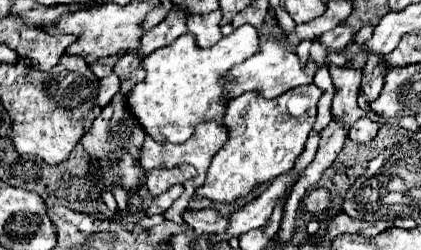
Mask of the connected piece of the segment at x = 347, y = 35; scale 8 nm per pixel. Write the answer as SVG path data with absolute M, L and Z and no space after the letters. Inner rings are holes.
M342 24L342 26L336 26L334 30L322 34L320 38L328 50L340 50L354 38L354 28L348 24Z

